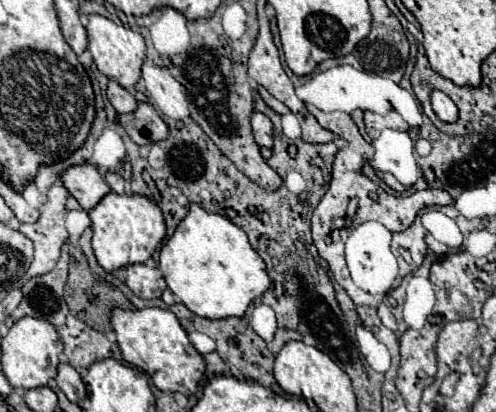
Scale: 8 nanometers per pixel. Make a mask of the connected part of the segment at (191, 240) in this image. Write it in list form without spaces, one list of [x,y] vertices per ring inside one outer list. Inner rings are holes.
[[[191,204],[175,234],[163,244],[159,270],[177,300],[203,318],[243,318],[249,304],[271,284],[265,262],[249,244],[247,234],[227,216],[207,212],[201,204]]]

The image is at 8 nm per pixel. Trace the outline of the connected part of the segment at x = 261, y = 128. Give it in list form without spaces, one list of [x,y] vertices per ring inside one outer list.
[[[253,112],[253,116],[251,116],[251,128],[253,128],[255,142],[259,146],[265,146],[265,148],[273,146],[273,128],[271,128],[271,120],[265,114]]]

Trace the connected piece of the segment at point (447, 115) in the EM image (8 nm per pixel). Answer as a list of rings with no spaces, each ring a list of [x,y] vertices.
[[[439,90],[431,92],[431,106],[433,106],[433,112],[437,114],[439,120],[443,120],[443,122],[455,122],[457,120],[459,110],[453,104],[453,100],[449,100],[449,96],[445,96],[443,92],[439,92]]]

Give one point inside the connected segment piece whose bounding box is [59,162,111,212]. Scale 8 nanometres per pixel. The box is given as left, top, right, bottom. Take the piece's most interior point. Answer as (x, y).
(83, 182)

